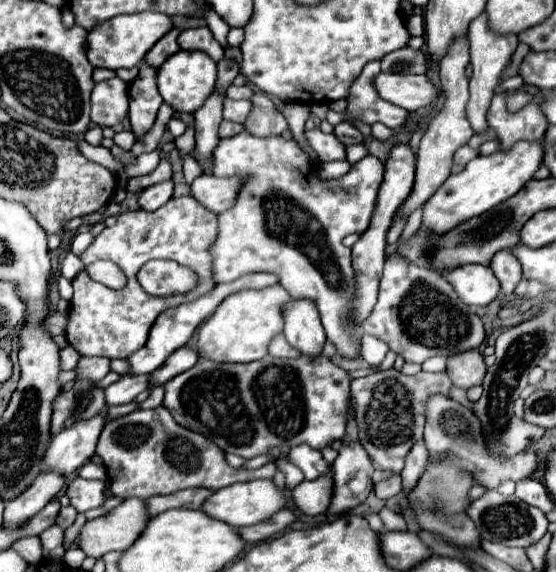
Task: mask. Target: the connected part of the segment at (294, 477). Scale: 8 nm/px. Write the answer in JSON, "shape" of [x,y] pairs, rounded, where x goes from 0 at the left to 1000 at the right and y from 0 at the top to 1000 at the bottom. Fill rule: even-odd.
{"shape":[[[504,802],[496,808],[496,811],[504,811],[498,813],[498,816],[509,823],[514,837],[513,850],[520,857],[525,857],[531,850],[547,839],[545,825],[525,809],[520,809],[520,806]]]}

